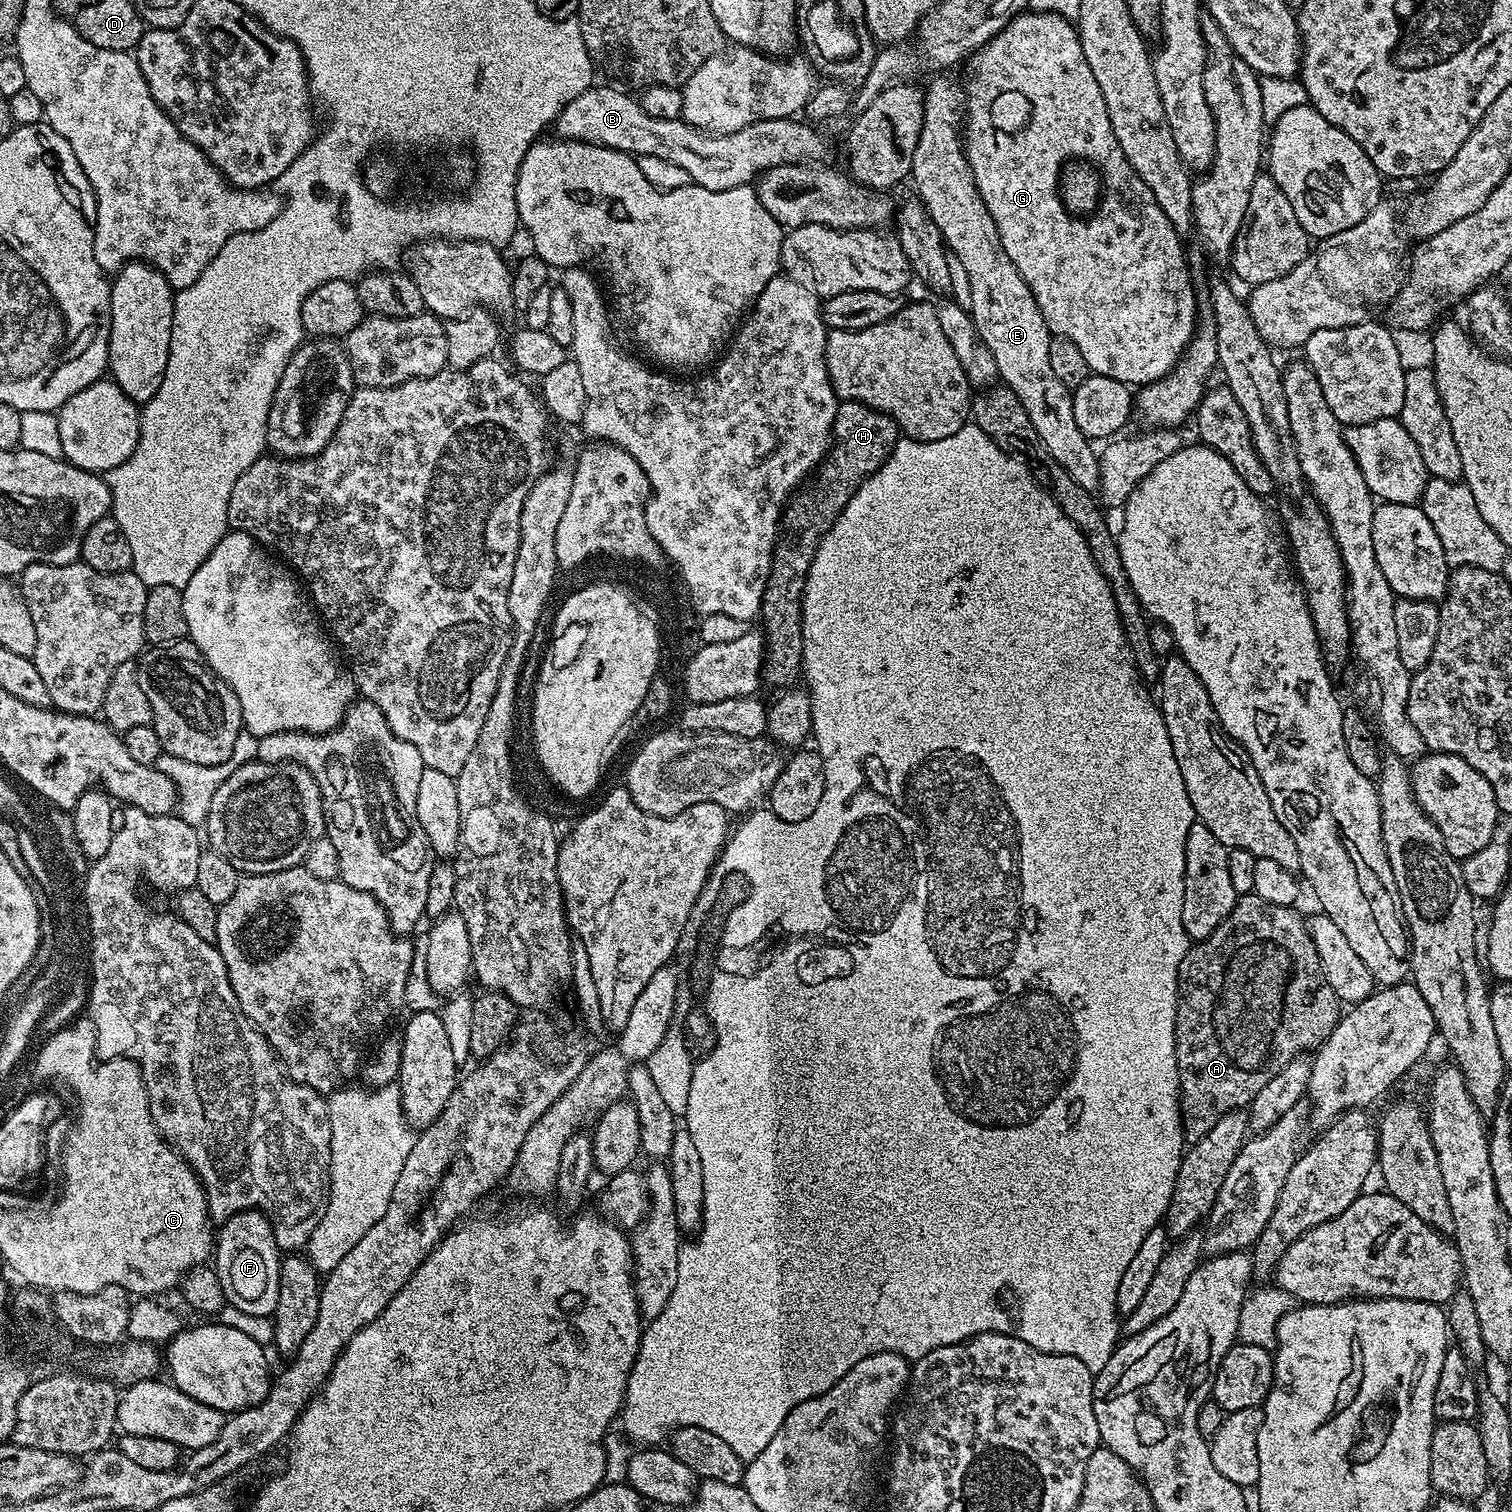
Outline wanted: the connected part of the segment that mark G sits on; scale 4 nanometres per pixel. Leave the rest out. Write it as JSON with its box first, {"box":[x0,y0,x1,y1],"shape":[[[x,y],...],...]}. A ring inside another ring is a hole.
{"box":[962,10,1198,386],"shape":[[[1025,10],[1015,15],[1004,29],[987,44],[968,56],[968,81],[963,81],[962,91],[966,97],[966,115],[962,120],[962,139],[964,153],[968,159],[970,170],[974,174],[974,182],[978,186],[978,194],[990,210],[990,218],[994,218],[994,226],[998,230],[998,238],[1018,274],[1030,286],[1030,294],[1034,294],[1034,302],[1038,302],[1038,310],[1042,310],[1042,318],[1053,336],[1061,336],[1074,346],[1078,346],[1082,358],[1086,358],[1089,373],[1114,378],[1129,386],[1152,384],[1168,373],[1170,359],[1168,352],[1183,353],[1192,341],[1192,334],[1198,323],[1196,312],[1196,292],[1192,289],[1192,276],[1188,273],[1188,264],[1184,261],[1182,237],[1176,233],[1174,226],[1162,214],[1162,206],[1150,194],[1150,186],[1138,178],[1130,162],[1122,154],[1118,146],[1118,138],[1114,138],[1114,126],[1110,126],[1110,114],[1106,114],[1106,102],[1102,99],[1102,90],[1098,90],[1098,82],[1090,71],[1090,62],[1086,62],[1086,54],[1082,54],[1080,34],[1075,23],[1069,17],[1059,16],[1056,12],[1037,12]],[[1072,162],[1087,162],[1095,166],[1099,177],[1100,193],[1098,204],[1094,208],[1067,208],[1062,195],[1066,187],[1066,179],[1071,176]]]}

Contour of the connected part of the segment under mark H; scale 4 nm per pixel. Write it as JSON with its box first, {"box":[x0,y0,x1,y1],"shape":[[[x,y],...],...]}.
{"box":[759,401,900,690],"shape":[[[841,401],[835,412],[835,422],[832,427],[832,442],[828,453],[817,467],[813,486],[806,492],[801,491],[791,499],[782,514],[782,527],[776,538],[772,551],[770,574],[766,578],[766,590],[760,603],[759,619],[764,620],[762,635],[764,637],[764,664],[760,668],[763,683],[775,690],[784,690],[797,683],[802,669],[802,608],[800,599],[804,597],[804,579],[810,575],[810,562],[820,547],[820,540],[827,535],[828,528],[835,524],[837,517],[844,511],[846,502],[852,500],[854,490],[870,474],[878,471],[882,462],[892,452],[898,442],[900,431],[895,422],[884,412],[874,411],[865,404],[852,401]]]}

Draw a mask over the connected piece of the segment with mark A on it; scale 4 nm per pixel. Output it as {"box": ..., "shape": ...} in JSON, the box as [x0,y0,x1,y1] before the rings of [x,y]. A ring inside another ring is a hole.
{"box":[1176,894,1342,1141],"shape":[[[1254,894],[1241,895],[1236,901],[1234,910],[1230,910],[1228,917],[1218,926],[1218,930],[1214,930],[1214,934],[1210,934],[1205,940],[1193,943],[1188,949],[1186,958],[1182,958],[1182,966],[1178,970],[1176,995],[1176,1061],[1180,1071],[1180,1091],[1183,1096],[1182,1123],[1189,1141],[1201,1140],[1210,1130],[1210,1126],[1218,1122],[1218,1118],[1237,1110],[1247,1109],[1258,1094],[1258,1090],[1262,1090],[1262,1086],[1266,1086],[1266,1082],[1270,1082],[1274,1074],[1281,1072],[1291,1060],[1297,1059],[1301,1054],[1319,1049],[1324,1039],[1336,1029],[1336,1023],[1342,1015],[1342,1002],[1324,977],[1318,950],[1308,933],[1305,917],[1300,917],[1296,910],[1292,906],[1274,906]]]}

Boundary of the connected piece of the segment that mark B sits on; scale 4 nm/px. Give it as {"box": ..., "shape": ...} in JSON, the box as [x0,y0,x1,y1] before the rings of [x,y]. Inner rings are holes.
{"box":[556,87,828,190],"shape":[[[585,87],[583,92],[575,93],[567,101],[568,104],[560,112],[556,120],[557,137],[565,140],[587,140],[594,144],[601,144],[604,148],[616,148],[619,152],[627,152],[635,157],[653,156],[666,158],[666,162],[674,162],[674,166],[682,166],[686,170],[689,181],[706,190],[730,190],[743,184],[751,185],[754,178],[759,177],[767,168],[782,164],[799,164],[801,162],[820,162],[828,152],[828,144],[815,132],[813,125],[808,122],[799,124],[799,119],[759,120],[750,126],[742,126],[733,132],[706,132],[702,128],[695,128],[684,119],[650,118],[646,110],[640,108],[640,101],[635,95],[627,96],[616,88]]]}

